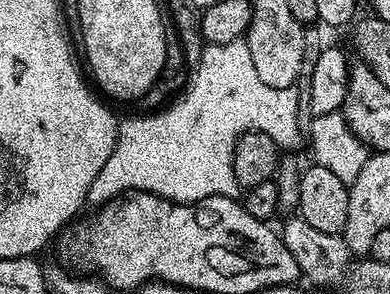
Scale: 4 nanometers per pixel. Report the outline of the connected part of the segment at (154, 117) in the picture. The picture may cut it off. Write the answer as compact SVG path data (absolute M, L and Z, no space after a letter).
M245 40L207 45L205 49L198 71L181 97L157 112L146 112L143 118L123 117L119 121L118 142L92 180L87 203L105 204L136 190L179 204L193 204L217 194L235 199L239 185L232 172L232 156L241 134L258 129L272 136L282 152L301 144L297 89L268 88L256 76Z

